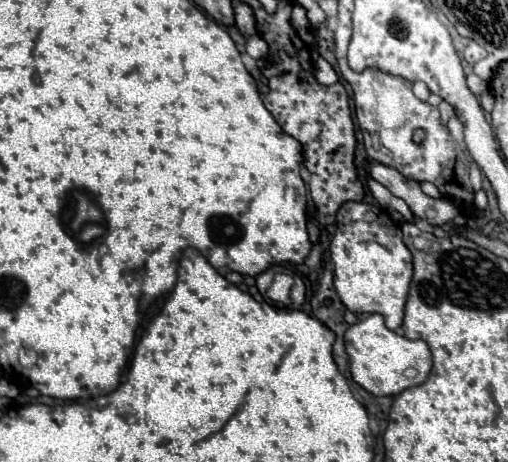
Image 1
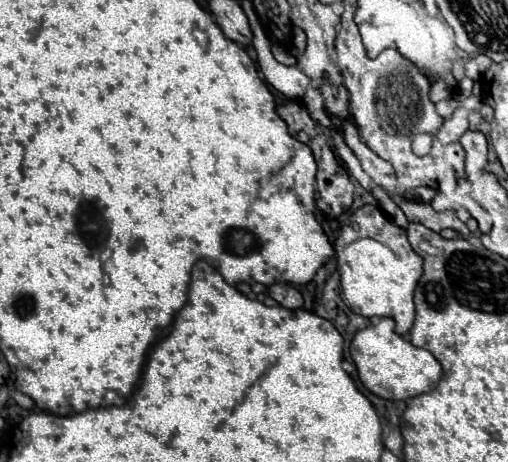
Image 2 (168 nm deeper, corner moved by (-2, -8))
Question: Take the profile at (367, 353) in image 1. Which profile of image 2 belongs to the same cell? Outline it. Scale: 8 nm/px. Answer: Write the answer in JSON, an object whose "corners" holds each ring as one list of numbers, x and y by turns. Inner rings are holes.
{"corners":[[384,317,376,325,358,331,350,343,350,355,356,363,358,377,368,391,391,401,406,400,432,391,440,381,440,363,426,349,414,347,410,341,394,333,394,321]]}

